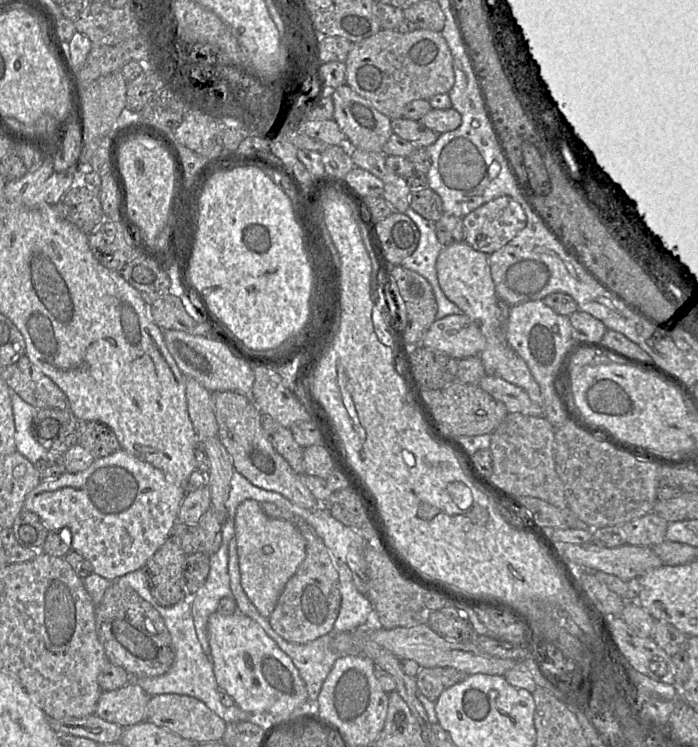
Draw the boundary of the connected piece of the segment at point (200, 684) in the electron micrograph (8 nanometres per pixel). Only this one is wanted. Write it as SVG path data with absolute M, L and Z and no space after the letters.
M143 569L123 575L116 579L115 583L120 587L129 587L133 589L140 597L150 603L159 612L170 633L175 652L174 661L165 674L151 678L132 678L131 681L139 685L150 696L159 694L179 694L198 699L226 724L251 720L251 716L237 705L225 707L221 703L220 689L216 683L211 659L204 653L196 635L190 598L184 598L171 607L163 607L159 605L151 595L148 580Z

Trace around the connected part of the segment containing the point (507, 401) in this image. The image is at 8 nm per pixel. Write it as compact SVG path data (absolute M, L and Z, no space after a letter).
M484 375L477 384L494 399L504 403L508 413L543 416L542 403L535 403L527 392L494 375Z

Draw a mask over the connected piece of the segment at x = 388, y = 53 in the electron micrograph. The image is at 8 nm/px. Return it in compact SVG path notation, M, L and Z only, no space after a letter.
M381 29L376 34L354 42L346 64L346 83L391 120L404 118L404 108L415 100L429 100L438 94L448 94L454 84L451 51L440 32L415 29L409 33Z

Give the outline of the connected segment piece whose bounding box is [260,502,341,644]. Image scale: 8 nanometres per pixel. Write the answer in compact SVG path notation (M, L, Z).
M262 502L260 505L267 516L292 521L306 541L306 557L286 583L268 622L287 642L304 644L313 641L333 630L340 610L339 575L333 565L331 554L314 529L301 518L271 502Z

